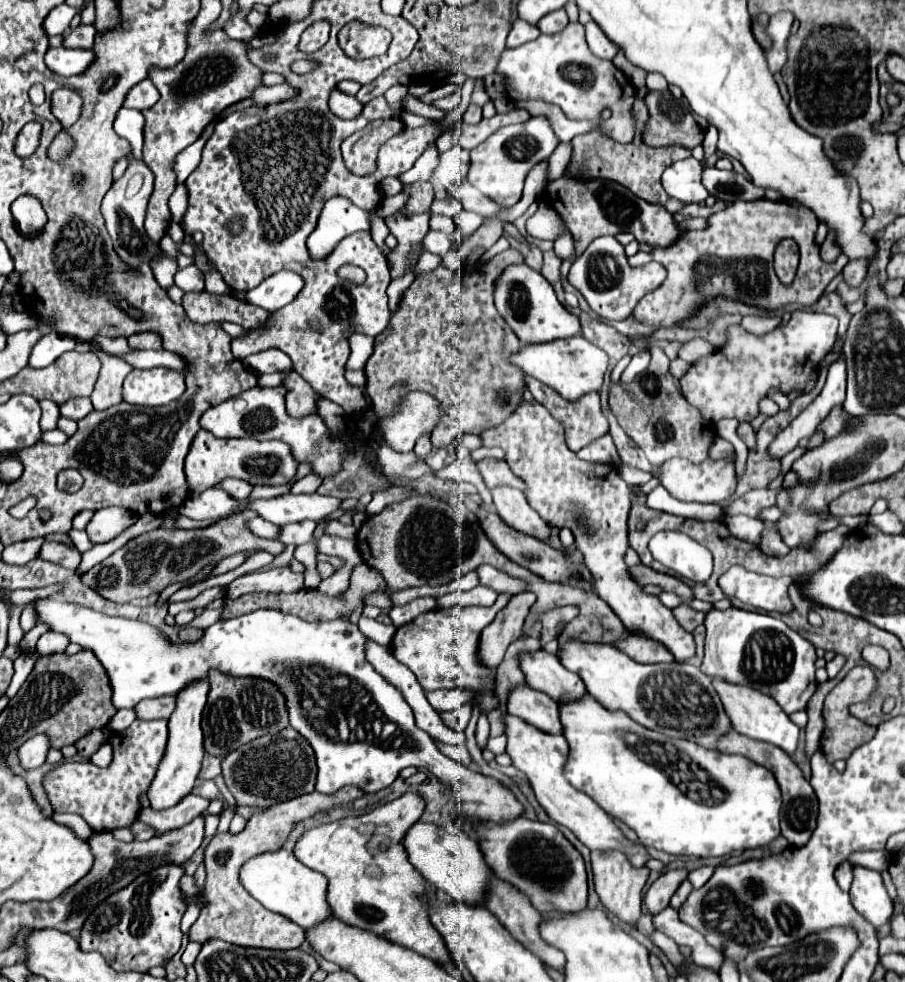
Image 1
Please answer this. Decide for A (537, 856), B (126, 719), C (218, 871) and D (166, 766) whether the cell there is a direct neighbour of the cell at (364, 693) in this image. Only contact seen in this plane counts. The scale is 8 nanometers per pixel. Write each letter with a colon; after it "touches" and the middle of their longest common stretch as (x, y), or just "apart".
A: touches (495, 823)
B: touches (125, 708)
C: touches (340, 789)
D: touches (190, 682)

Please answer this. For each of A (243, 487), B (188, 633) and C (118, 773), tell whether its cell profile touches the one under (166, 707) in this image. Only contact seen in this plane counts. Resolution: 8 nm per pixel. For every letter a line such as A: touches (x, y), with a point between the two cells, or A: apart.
A: apart
B: apart
C: touches (152, 720)

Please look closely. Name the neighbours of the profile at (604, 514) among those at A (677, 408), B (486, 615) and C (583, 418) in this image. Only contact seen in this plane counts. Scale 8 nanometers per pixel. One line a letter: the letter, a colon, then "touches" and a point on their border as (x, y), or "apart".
A: apart
B: apart
C: touches (559, 423)

